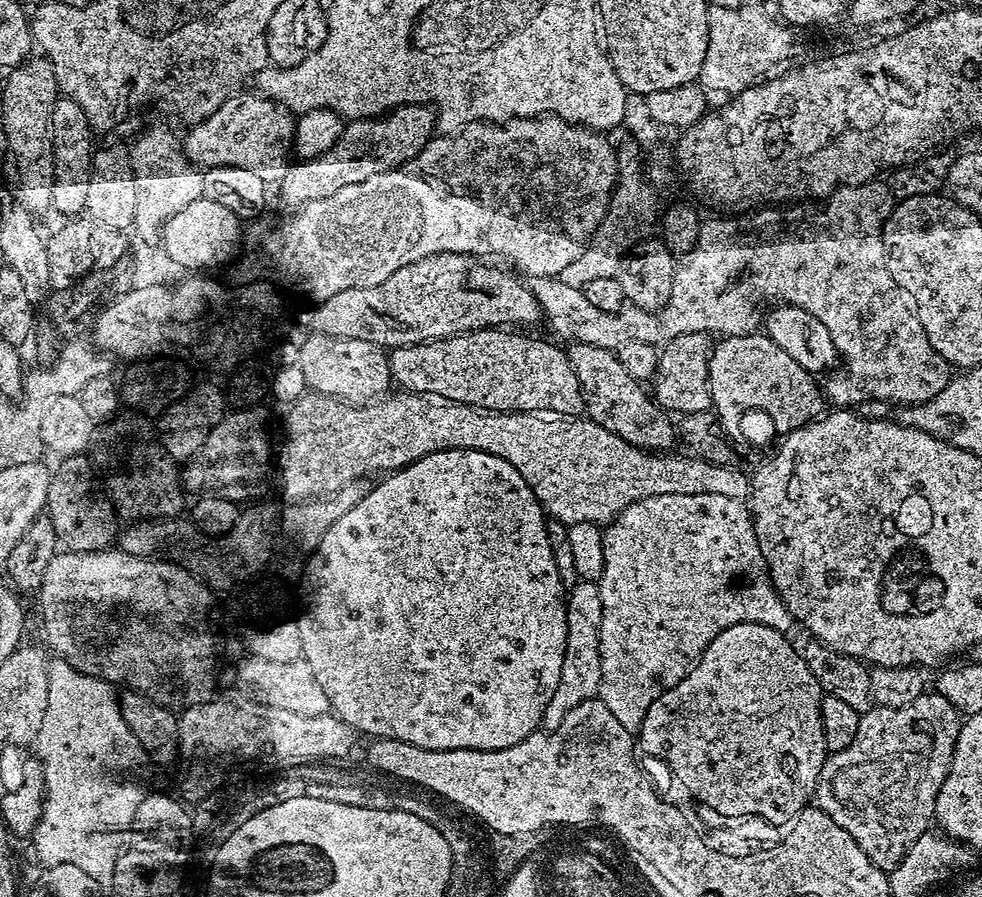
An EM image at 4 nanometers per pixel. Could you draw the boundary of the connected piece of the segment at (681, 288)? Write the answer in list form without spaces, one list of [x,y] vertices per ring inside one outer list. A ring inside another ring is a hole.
[[[869,182],[866,184],[841,186],[831,196],[819,202],[796,202],[791,206],[784,207],[764,206],[759,210],[749,211],[747,214],[732,214],[724,218],[728,220],[705,219],[700,225],[698,242],[694,246],[694,250],[685,253],[683,258],[677,263],[676,273],[674,274],[674,286],[670,286],[670,302],[666,302],[666,306],[662,306],[662,310],[658,310],[657,312],[647,312],[641,308],[631,306],[625,306],[618,312],[598,310],[586,299],[586,294],[581,289],[570,286],[562,278],[555,276],[531,277],[530,287],[540,307],[543,323],[548,323],[552,327],[553,334],[551,333],[551,335],[553,337],[561,336],[561,338],[556,338],[573,344],[589,344],[590,346],[611,348],[613,350],[619,349],[621,344],[625,344],[631,340],[663,346],[682,334],[694,334],[695,332],[706,332],[709,334],[720,332],[719,335],[721,337],[751,336],[761,327],[762,311],[760,312],[760,303],[763,300],[793,304],[810,314],[814,314],[814,318],[818,318],[818,322],[826,325],[826,330],[830,330],[830,338],[834,338],[834,346],[841,354],[842,364],[848,367],[848,380],[842,381],[841,384],[832,384],[829,388],[826,388],[827,399],[831,403],[832,400],[836,403],[833,405],[860,406],[856,404],[862,403],[863,400],[893,400],[893,405],[896,406],[921,404],[930,398],[934,398],[934,394],[939,394],[940,391],[946,390],[950,379],[950,366],[944,361],[942,354],[938,354],[938,350],[934,350],[934,346],[930,346],[930,338],[926,338],[926,330],[922,330],[922,322],[918,318],[918,310],[916,309],[914,298],[910,298],[910,293],[907,290],[902,290],[902,286],[898,286],[898,282],[894,282],[894,278],[888,269],[888,259],[886,258],[886,250],[884,249],[884,224],[887,222],[888,215],[892,212],[893,207],[894,197],[887,183]]]

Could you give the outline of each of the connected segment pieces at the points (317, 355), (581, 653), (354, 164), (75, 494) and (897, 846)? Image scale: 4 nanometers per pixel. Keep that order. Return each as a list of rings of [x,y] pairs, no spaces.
[[[312,332],[299,347],[302,374],[309,389],[321,396],[333,396],[347,404],[370,404],[393,387],[389,353],[374,342],[358,342],[358,338],[334,338]]]
[[[577,579],[576,584],[567,589],[566,603],[566,650],[562,658],[562,678],[550,702],[546,702],[543,731],[553,732],[562,726],[562,718],[587,700],[597,699],[600,690],[600,623],[602,622],[602,598],[600,586],[594,580]]]
[[[404,104],[383,116],[372,116],[369,120],[349,120],[344,133],[322,154],[313,160],[296,162],[289,167],[283,180],[278,184],[280,196],[295,210],[310,200],[326,198],[342,186],[354,186],[354,182],[366,182],[374,174],[386,174],[401,168],[413,160],[433,139],[437,131],[435,108],[427,104]]]
[[[87,455],[65,456],[59,461],[60,465],[51,469],[49,478],[49,496],[46,514],[50,522],[54,522],[54,534],[59,547],[70,552],[103,552],[113,547],[118,536],[118,513],[111,496],[108,495],[105,485],[96,477],[92,464]]]
[[[935,690],[925,691],[924,695],[914,698],[910,706],[873,706],[861,715],[854,742],[850,742],[846,750],[833,752],[825,759],[816,783],[815,807],[830,814],[830,818],[834,818],[834,822],[838,822],[838,826],[862,846],[862,854],[866,854],[874,866],[886,873],[891,872],[933,823],[938,790],[942,790],[942,782],[946,782],[961,723],[961,713]]]

